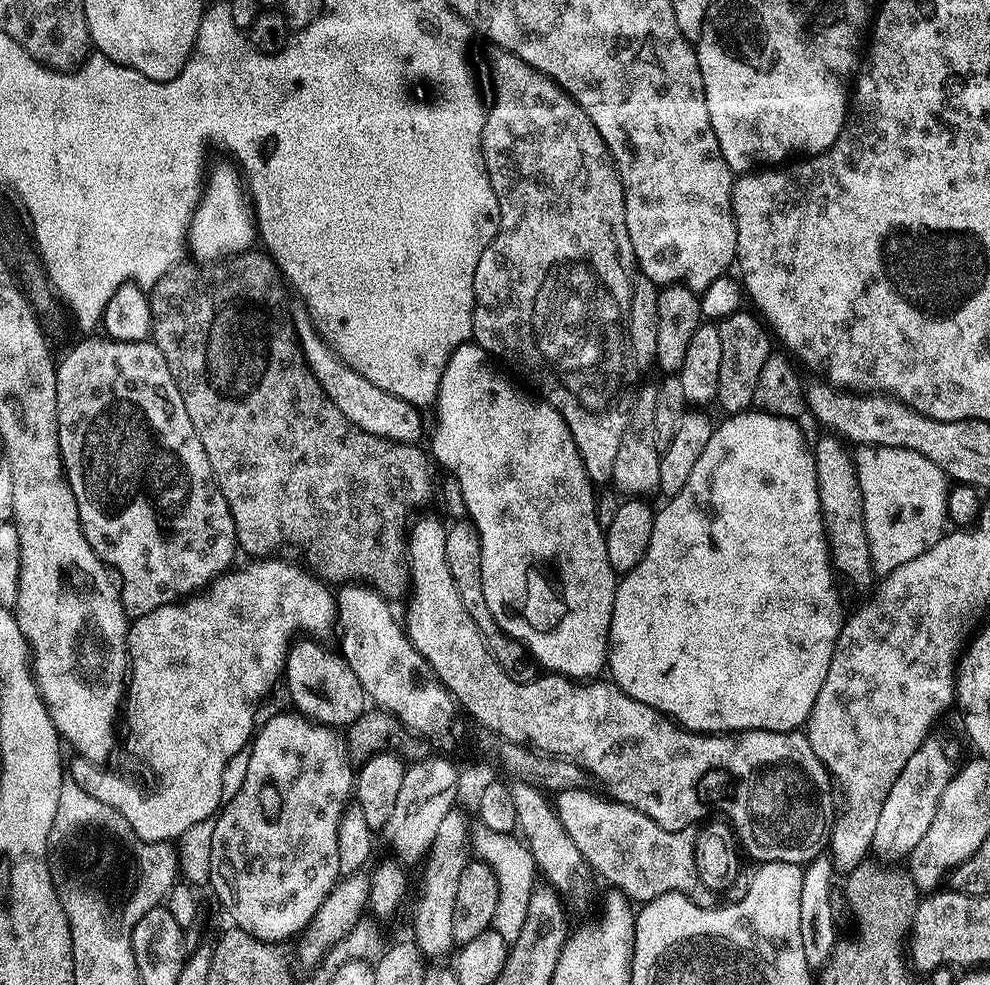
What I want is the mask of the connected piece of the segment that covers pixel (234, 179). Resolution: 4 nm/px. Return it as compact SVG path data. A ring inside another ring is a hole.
M220 164L213 172L211 169L207 173L206 183L200 193L200 203L188 223L186 248L189 253L192 251L196 255L193 257L200 262L219 262L230 256L238 256L249 251L258 240L254 209L245 181L241 173L229 164Z

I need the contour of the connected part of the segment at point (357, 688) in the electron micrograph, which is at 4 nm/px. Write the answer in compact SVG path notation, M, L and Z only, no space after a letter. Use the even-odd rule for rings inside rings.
M312 638L293 643L288 649L282 680L283 683L288 683L288 692L292 695L291 707L299 715L340 730L340 727L343 729L351 726L359 716L365 715L364 687L362 682L358 682L358 674L354 674L354 670L350 670L350 666L344 661L343 655L336 653L335 656L330 649L323 648L320 644L323 643Z

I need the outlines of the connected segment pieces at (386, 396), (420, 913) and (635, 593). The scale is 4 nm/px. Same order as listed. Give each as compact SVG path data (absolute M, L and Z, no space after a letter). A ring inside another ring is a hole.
M293 307L290 315L292 325L296 328L296 336L300 339L300 352L305 364L314 374L318 386L322 386L326 398L330 398L330 402L334 402L334 406L338 406L338 410L342 410L342 414L346 414L346 418L352 425L355 428L366 430L366 434L374 434L378 438L386 438L403 444L416 444L420 436L421 409L408 400L398 398L394 394L374 386L374 382L362 378L362 374L358 374L350 366L346 366L340 355L318 334L318 330L312 325L312 320L303 307Z
M453 810L446 814L446 818L442 818L442 822L438 825L438 831L434 833L434 842L430 846L427 856L422 861L422 869L424 873L420 876L420 889L415 889L414 900L416 896L416 905L412 908L412 933L411 939L418 946L418 950L429 961L436 962L444 955L451 953L454 948L454 929L452 929L451 922L454 920L454 898L458 892L458 878L462 878L462 870L470 859L470 850L465 845L468 840L464 834L464 824L460 821L459 811Z
M752 410L737 412L717 423L710 434L706 450L702 450L686 486L667 501L664 509L655 513L653 533L645 556L632 570L619 577L614 598L614 610L608 631L607 671L611 679L630 698L671 716L676 723L692 732L719 734L744 732L748 728L794 732L803 729L814 710L818 690L826 682L830 662L834 659L834 646L844 628L846 611L840 601L840 588L836 585L837 573L824 532L824 519L818 498L816 458L810 440L804 437L795 419L775 416L769 412Z

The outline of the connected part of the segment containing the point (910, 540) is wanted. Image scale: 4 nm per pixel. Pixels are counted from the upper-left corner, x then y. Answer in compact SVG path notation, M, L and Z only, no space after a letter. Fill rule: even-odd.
M860 446L855 449L854 459L862 490L864 529L868 532L872 570L877 577L883 578L889 576L898 566L902 566L902 562L910 562L910 558L918 558L918 554L930 550L934 542L945 536L950 524L948 518L950 481L943 469L936 466L930 458L914 450Z

